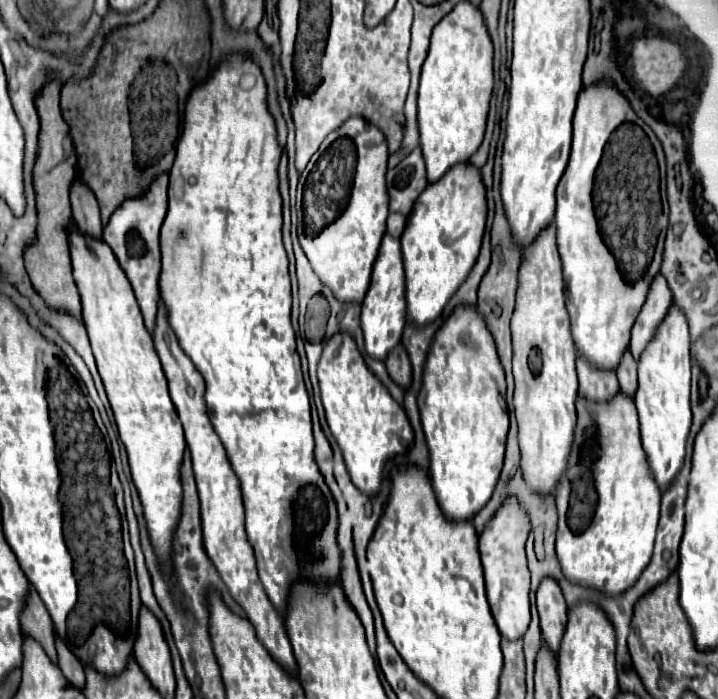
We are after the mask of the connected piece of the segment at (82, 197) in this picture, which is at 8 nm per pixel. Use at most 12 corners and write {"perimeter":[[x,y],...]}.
{"perimeter":[[74,179],[70,201],[78,227],[100,237],[94,193]]}

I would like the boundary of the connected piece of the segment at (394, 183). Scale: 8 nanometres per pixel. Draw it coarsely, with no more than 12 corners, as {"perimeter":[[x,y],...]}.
{"perimeter":[[418,147],[388,171],[390,211],[410,215],[426,187]]}

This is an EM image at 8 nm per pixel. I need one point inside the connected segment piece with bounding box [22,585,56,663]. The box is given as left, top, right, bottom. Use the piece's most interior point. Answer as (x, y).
(37, 623)

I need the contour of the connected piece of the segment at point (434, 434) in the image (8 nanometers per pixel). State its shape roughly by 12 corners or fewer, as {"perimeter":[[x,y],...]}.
{"perimeter":[[474,305],[434,335],[418,409],[444,515],[494,493],[506,379]]}

